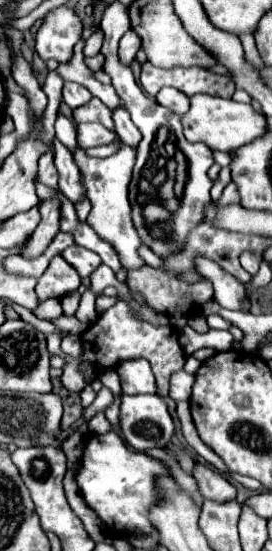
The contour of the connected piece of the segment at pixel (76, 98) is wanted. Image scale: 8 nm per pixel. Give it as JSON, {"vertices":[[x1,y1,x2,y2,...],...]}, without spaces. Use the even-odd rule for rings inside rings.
{"vertices":[[65,83,65,85,63,85,63,101,65,101,71,109,81,107,83,103,89,103,91,97,93,97,93,95,91,95,85,87,81,87,81,85,77,85,77,83]]}

